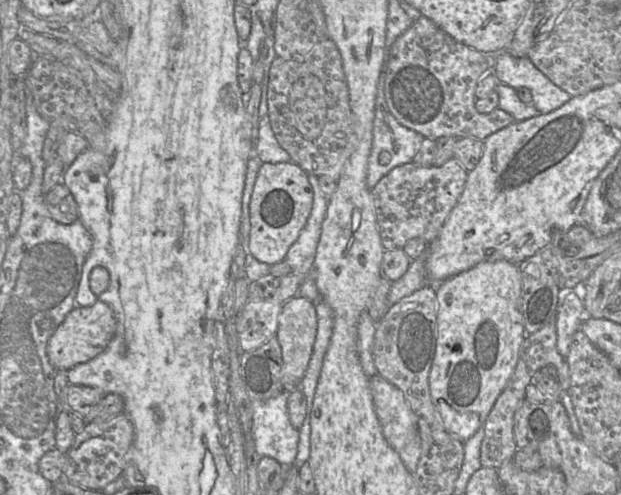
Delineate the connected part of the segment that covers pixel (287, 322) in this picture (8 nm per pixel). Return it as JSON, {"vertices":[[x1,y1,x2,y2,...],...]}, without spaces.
{"vertices":[[293,297,282,304,275,336,282,351,281,382,285,392,300,388,300,382,312,355,316,333,317,314,312,301,303,297]]}

